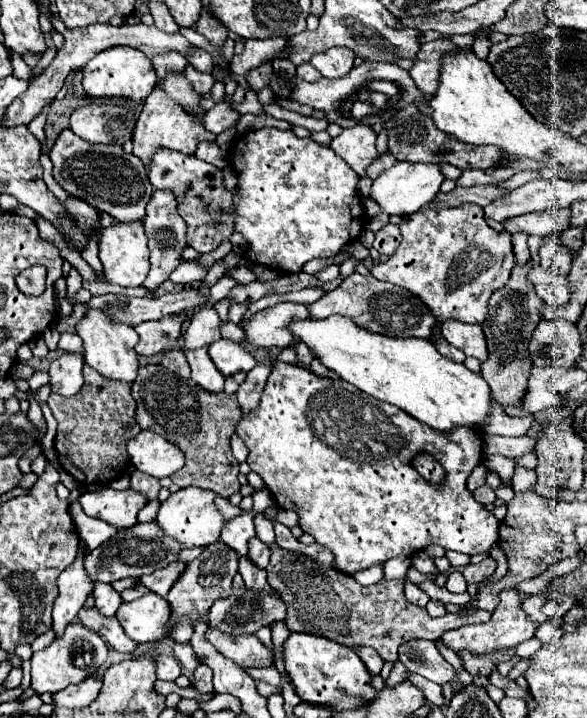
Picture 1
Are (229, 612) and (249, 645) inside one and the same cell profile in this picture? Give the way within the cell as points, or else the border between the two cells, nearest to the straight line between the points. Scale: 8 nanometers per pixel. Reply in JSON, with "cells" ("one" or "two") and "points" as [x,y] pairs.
{"cells":"two","points":[[208,628],[213,628],[214,630],[221,631],[221,633],[226,633],[227,635],[234,636],[256,634]]}

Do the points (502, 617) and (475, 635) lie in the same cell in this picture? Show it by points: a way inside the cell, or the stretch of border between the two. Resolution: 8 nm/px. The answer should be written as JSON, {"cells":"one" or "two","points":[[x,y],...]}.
{"cells":"one","points":[[490,625]]}

